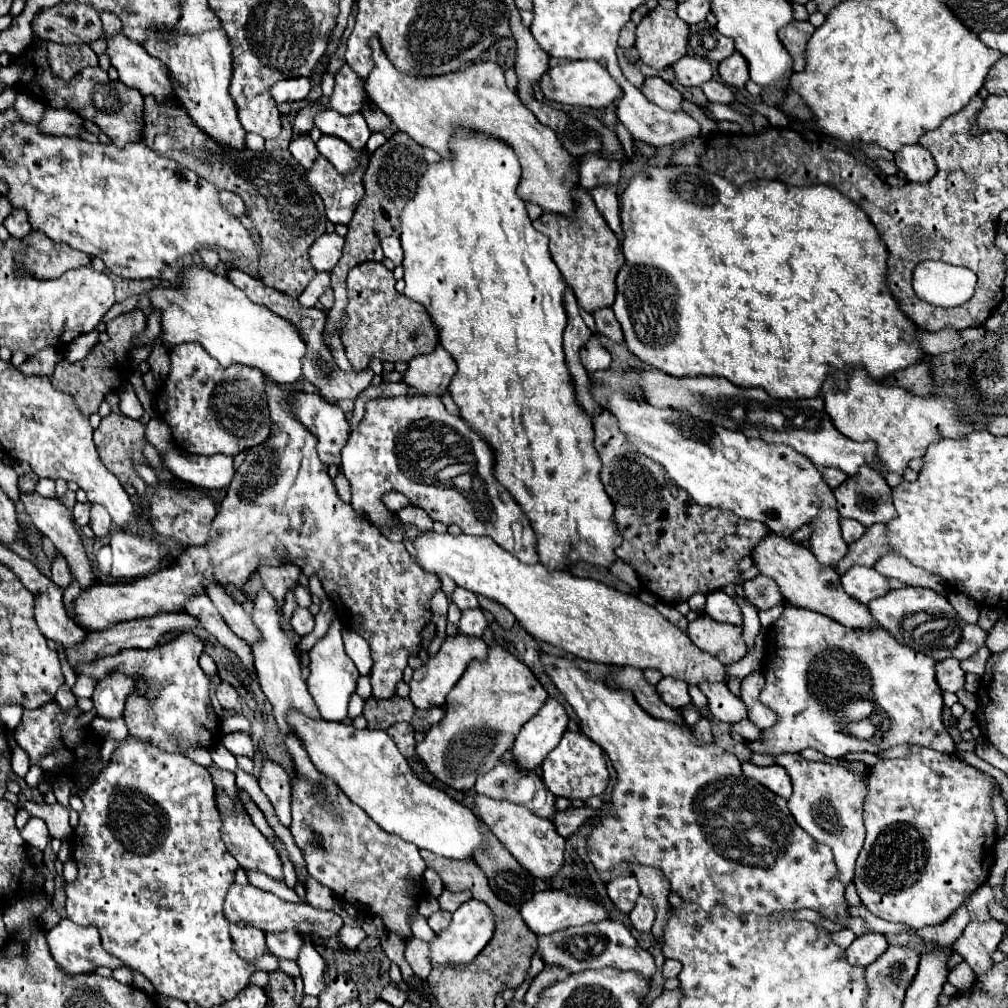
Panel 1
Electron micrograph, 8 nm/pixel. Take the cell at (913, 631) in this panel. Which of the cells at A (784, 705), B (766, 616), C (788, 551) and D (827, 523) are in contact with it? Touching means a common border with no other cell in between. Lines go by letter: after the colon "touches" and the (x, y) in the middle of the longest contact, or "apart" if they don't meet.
A: touches (905, 645)
B: apart
C: touches (872, 616)
D: apart

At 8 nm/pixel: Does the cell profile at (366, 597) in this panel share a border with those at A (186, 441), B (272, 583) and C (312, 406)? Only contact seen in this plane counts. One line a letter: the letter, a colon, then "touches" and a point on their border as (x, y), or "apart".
A: touches (268, 415)
B: touches (280, 563)
C: touches (309, 430)

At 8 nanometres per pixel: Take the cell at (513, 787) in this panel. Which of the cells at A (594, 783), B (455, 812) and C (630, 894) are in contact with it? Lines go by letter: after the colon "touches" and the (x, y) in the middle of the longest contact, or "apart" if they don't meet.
A: touches (546, 787)
B: apart
C: apart

